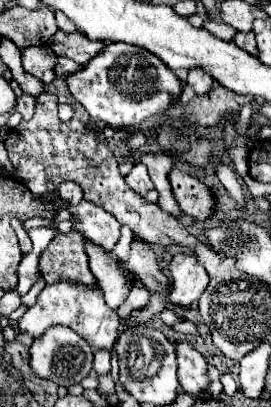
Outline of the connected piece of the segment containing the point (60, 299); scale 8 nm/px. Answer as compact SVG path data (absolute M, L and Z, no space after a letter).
M58 281L54 285L46 285L46 289L38 295L36 305L28 307L28 311L22 315L18 327L32 337L40 337L50 325L66 325L72 331L80 333L80 337L84 337L92 349L110 349L120 333L120 322L116 321L113 320L113 310L104 303L102 291L98 287Z

